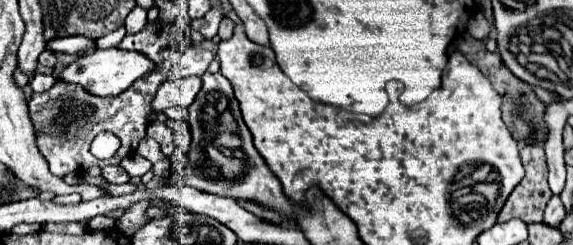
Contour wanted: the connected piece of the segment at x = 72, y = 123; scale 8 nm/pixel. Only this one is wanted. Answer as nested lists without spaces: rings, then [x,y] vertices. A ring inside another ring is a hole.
[[[161,20],[147,22],[145,28],[137,34],[127,34],[119,42],[119,48],[121,50],[139,48],[137,52],[145,54],[155,64],[155,68],[147,74],[147,78],[135,80],[129,86],[129,90],[125,90],[117,98],[91,98],[77,84],[57,82],[53,86],[53,90],[63,90],[63,94],[59,98],[49,100],[49,96],[47,96],[43,100],[45,102],[43,104],[35,96],[29,102],[29,114],[31,114],[31,120],[33,120],[35,128],[41,134],[51,134],[51,136],[61,140],[61,146],[41,146],[39,148],[39,152],[49,162],[49,170],[55,176],[63,176],[67,172],[81,172],[81,170],[87,170],[87,166],[93,166],[93,164],[97,164],[99,168],[103,168],[107,164],[119,164],[127,154],[133,154],[137,150],[139,142],[145,138],[145,130],[147,130],[149,114],[151,114],[153,94],[157,92],[157,88],[163,84],[167,74],[171,72],[171,50],[169,50],[169,42],[161,36]],[[53,110],[55,110],[55,120],[53,120]],[[103,130],[113,132],[121,140],[121,146],[119,146],[119,150],[115,152],[115,156],[111,160],[99,160],[89,152],[89,146],[91,146],[93,138]]]

